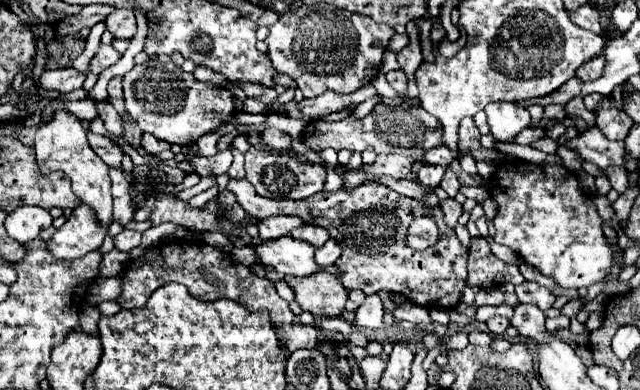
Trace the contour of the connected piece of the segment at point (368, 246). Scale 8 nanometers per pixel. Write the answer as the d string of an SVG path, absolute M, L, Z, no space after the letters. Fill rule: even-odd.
M231 180L227 184L227 188L231 192L235 192L237 202L243 206L245 212L257 216L257 218L269 218L269 216L277 216L277 214L285 214L285 216L299 216L305 224L315 224L315 226L323 226L325 230L329 230L331 238L337 240L343 248L351 248L353 250L353 258L347 258L349 254L345 254L343 258L347 260L345 264L337 264L339 270L345 270L345 286L349 290L359 288L365 294L375 294L379 290L387 290L387 292L395 292L405 296L409 302L415 302L419 306L425 308L455 308L461 302L461 294L465 288L465 280L467 280L467 248L459 242L457 234L453 228L449 228L443 220L443 210L441 206L429 208L413 198L401 196L395 190L377 184L377 182L369 182L369 184L361 184L353 190L337 190L337 192L319 192L313 194L313 198L305 198L305 200L269 200L269 198L261 198L253 186L247 180ZM425 214L433 214L441 232L441 238L437 244L425 248L425 250L413 250L409 248L407 242L407 228L409 224L417 218L417 216L425 216Z

